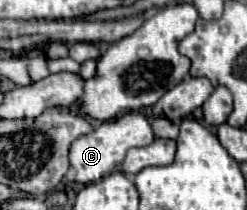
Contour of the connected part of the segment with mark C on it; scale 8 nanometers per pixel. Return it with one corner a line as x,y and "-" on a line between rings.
129,112
129,114
123,114
115,120
103,122
93,132
79,136
69,148
69,162
71,162
71,168
75,170
75,182
89,184
89,182
101,180
105,174
111,174
115,170
115,166
119,166
123,162
125,152
129,148
149,146
153,140
155,140
153,130
149,128
149,122
143,114

